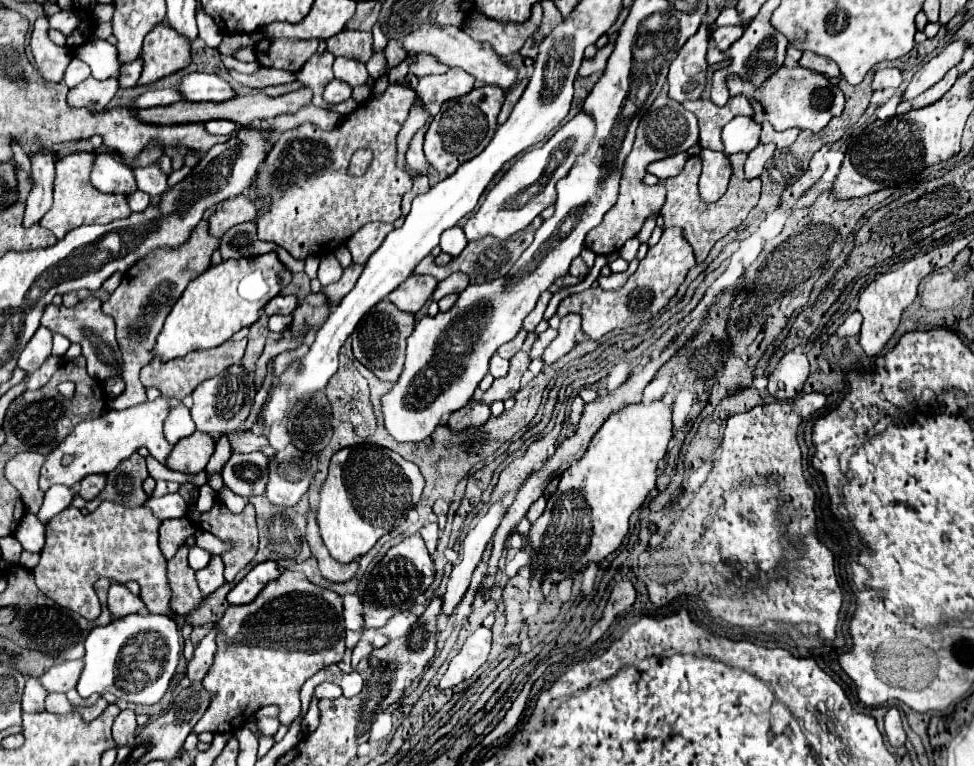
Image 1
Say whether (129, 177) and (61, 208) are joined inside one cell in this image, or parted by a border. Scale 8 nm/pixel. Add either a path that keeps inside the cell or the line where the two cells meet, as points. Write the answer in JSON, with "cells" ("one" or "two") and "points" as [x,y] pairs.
{"cells":"two","points":[[94,153],[94,160],[90,169],[90,183],[93,185],[93,188],[105,194],[118,194],[127,197]]}

